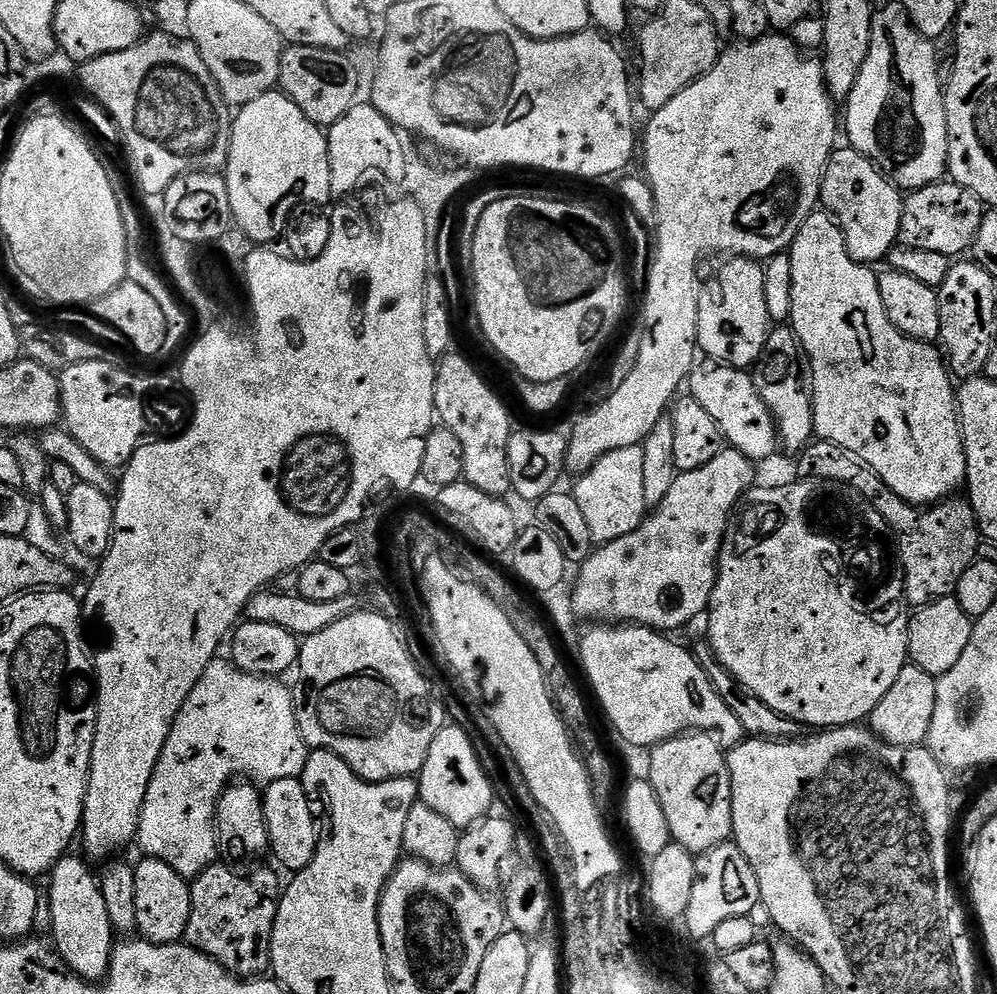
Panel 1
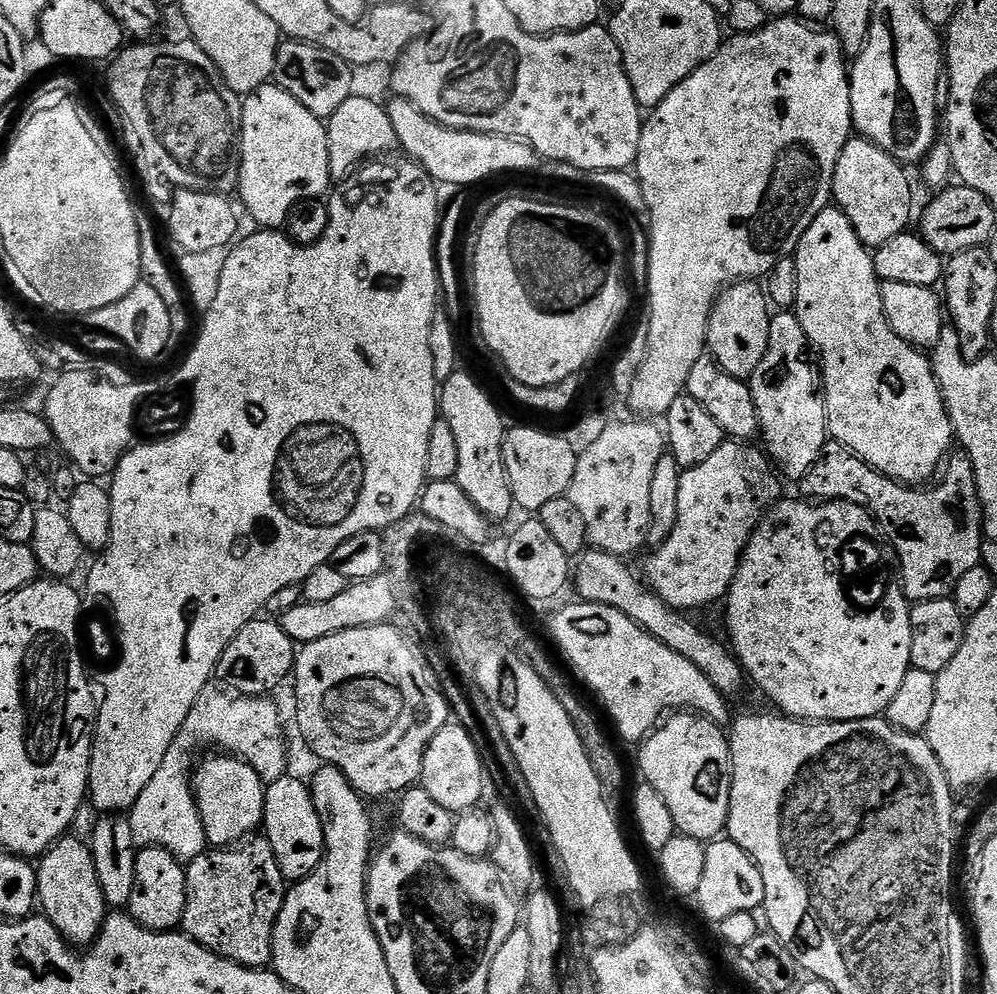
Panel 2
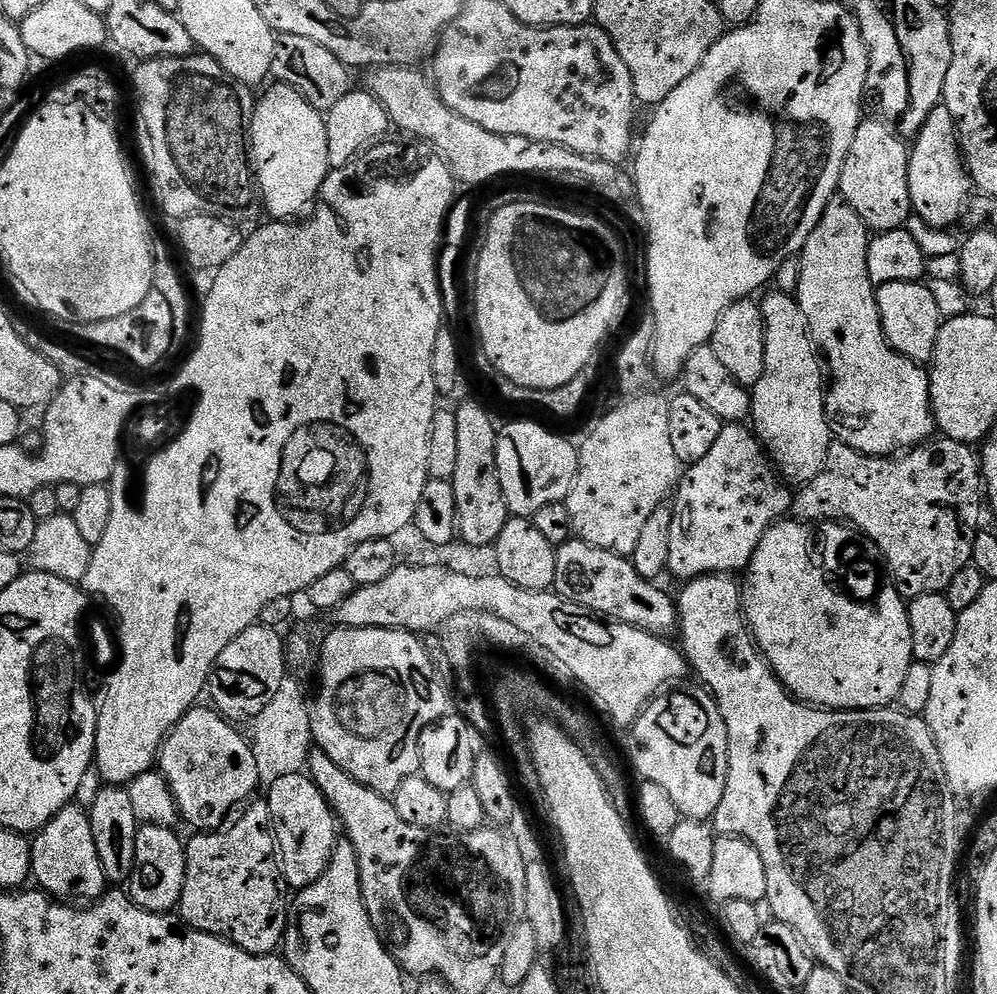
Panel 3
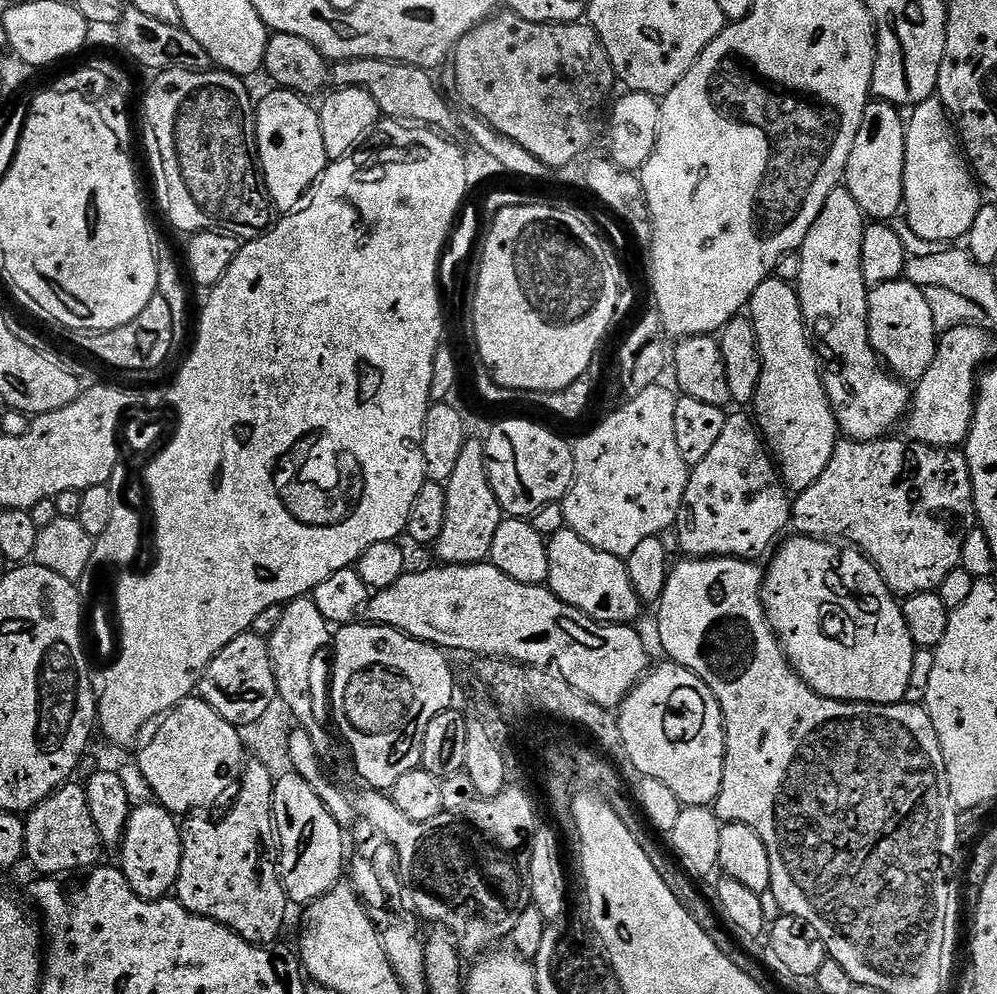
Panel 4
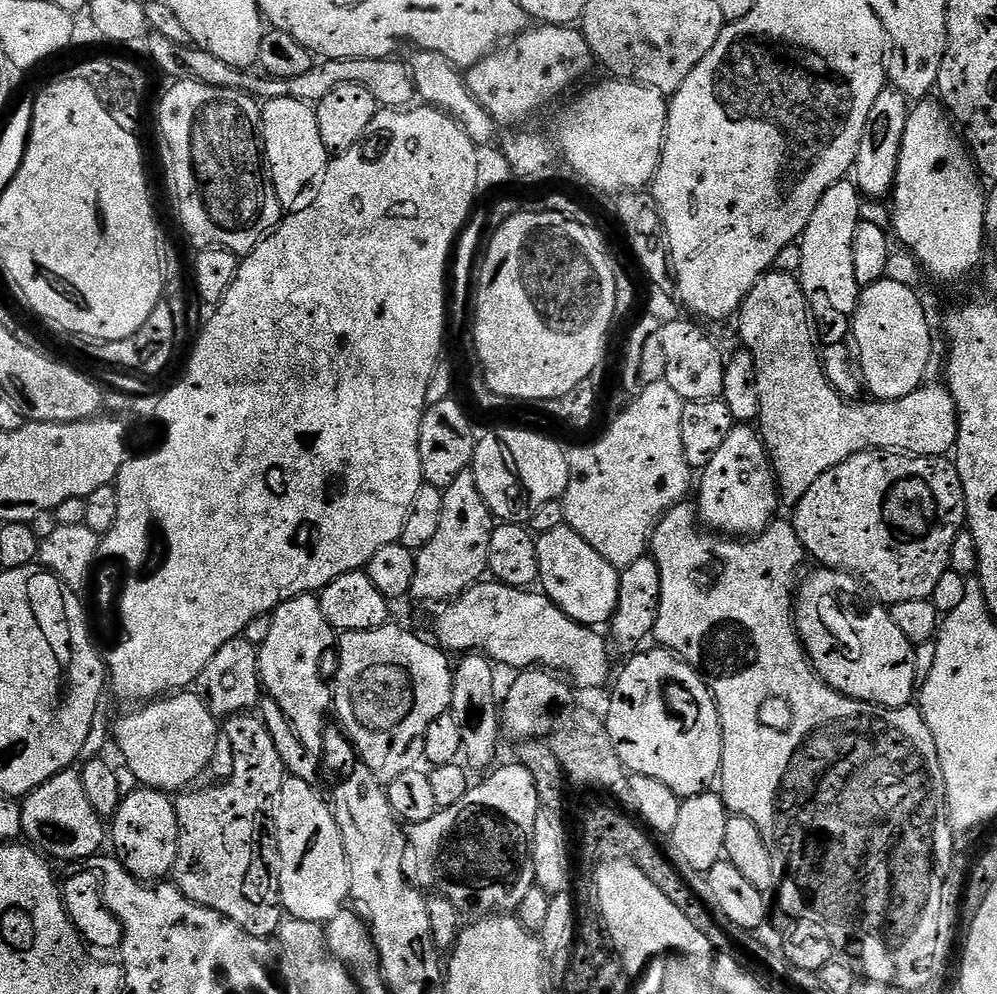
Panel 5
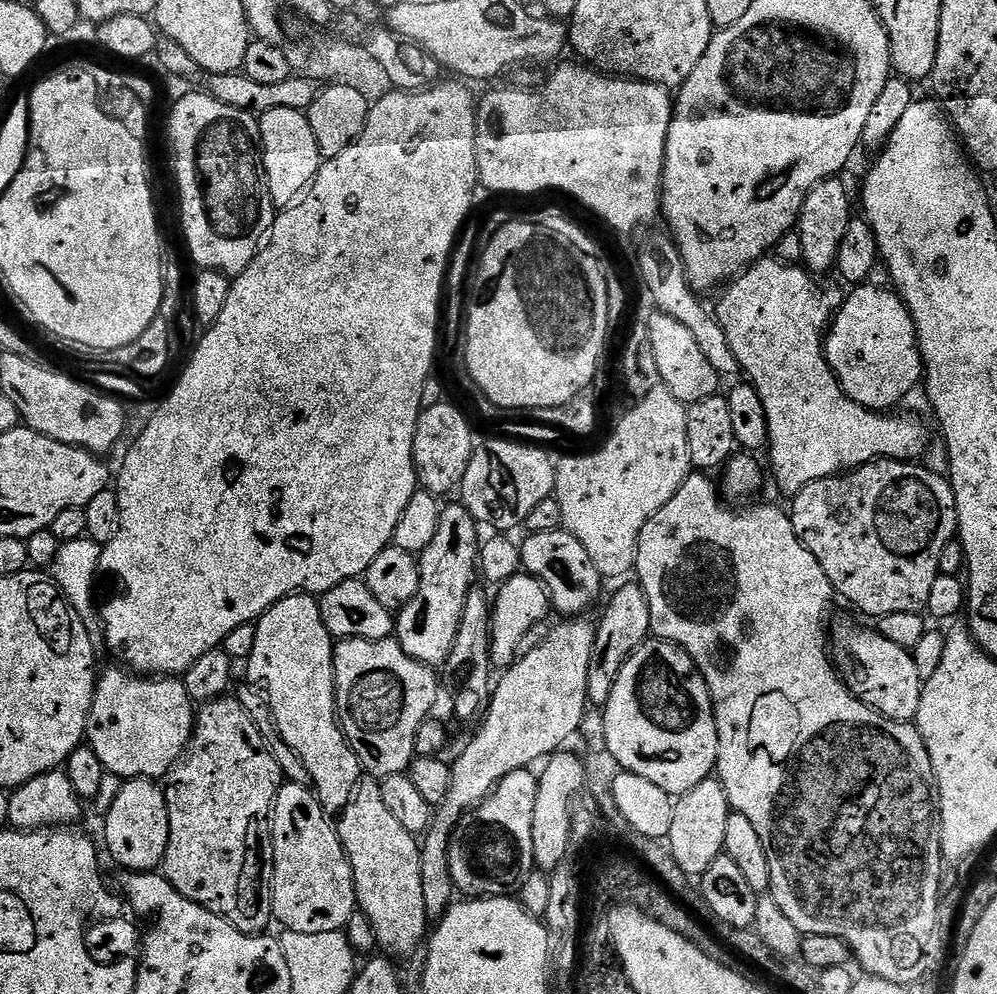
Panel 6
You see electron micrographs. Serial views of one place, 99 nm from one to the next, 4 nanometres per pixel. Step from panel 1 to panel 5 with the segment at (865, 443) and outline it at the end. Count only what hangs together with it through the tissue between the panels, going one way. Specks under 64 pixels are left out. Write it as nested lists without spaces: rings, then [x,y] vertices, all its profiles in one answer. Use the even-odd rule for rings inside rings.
[[[845,178],[830,186],[830,190],[822,194],[822,202],[818,202],[804,235],[798,241],[802,250],[802,266],[798,273],[800,288],[804,291],[808,311],[814,314],[818,328],[820,323],[819,339],[832,344],[822,352],[824,373],[837,392],[845,398],[855,397],[855,392],[862,388],[857,361],[849,345],[840,344],[846,340],[850,328],[849,317],[855,312],[862,291],[860,283],[854,278],[854,234],[862,219],[860,200],[862,201],[862,193],[851,179]]]

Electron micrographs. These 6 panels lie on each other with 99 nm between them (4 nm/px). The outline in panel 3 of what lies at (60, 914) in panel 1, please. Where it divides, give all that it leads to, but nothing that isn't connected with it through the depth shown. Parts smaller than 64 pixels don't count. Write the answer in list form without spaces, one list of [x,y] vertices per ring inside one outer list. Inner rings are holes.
[[[73,802],[58,810],[31,841],[31,879],[37,880],[43,891],[60,902],[91,902],[100,899],[106,891],[98,846],[94,846],[94,830],[87,811],[78,805]]]

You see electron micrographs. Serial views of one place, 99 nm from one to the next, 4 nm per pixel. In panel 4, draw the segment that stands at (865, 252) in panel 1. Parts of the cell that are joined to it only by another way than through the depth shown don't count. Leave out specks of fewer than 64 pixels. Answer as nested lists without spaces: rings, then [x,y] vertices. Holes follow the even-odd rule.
[[[887,102],[869,103],[862,118],[862,126],[858,130],[858,138],[854,138],[854,150],[850,150],[850,158],[846,162],[846,170],[844,171],[844,179],[842,181],[843,187],[847,188],[850,194],[854,194],[854,202],[858,202],[858,206],[863,210],[865,217],[872,222],[895,221],[895,216],[898,214],[901,215],[904,206],[904,159],[906,158],[906,138],[904,134],[906,131],[906,120],[903,115],[900,117],[900,112],[901,109],[895,104],[889,104]]]

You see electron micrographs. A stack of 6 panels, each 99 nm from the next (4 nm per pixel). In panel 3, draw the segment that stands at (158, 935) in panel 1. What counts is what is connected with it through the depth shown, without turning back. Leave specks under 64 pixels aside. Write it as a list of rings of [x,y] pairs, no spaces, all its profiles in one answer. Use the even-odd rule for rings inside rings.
[[[157,824],[137,827],[134,842],[134,867],[126,881],[126,891],[139,908],[151,912],[171,913],[182,898],[182,886],[186,882],[186,844],[176,830]]]

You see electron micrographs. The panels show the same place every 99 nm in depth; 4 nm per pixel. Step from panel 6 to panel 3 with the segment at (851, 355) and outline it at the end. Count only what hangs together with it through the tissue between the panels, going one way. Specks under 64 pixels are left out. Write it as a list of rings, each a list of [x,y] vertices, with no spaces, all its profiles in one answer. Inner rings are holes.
[[[890,282],[876,288],[880,325],[888,344],[915,364],[927,365],[936,349],[942,317],[934,297],[924,282]]]

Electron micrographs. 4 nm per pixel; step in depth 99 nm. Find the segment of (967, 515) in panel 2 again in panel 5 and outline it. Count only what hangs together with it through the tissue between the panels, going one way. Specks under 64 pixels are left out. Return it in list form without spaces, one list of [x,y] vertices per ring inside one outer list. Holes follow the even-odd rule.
[[[869,450],[858,452],[846,458],[838,466],[831,468],[826,474],[822,474],[806,490],[806,494],[794,505],[793,516],[790,516],[790,523],[796,527],[798,538],[804,545],[804,551],[809,557],[812,556],[821,565],[830,568],[839,568],[845,572],[853,573],[860,577],[869,588],[873,596],[885,606],[891,606],[898,602],[912,602],[914,600],[927,600],[934,594],[934,586],[938,586],[938,578],[950,570],[952,563],[952,547],[954,538],[965,527],[968,507],[964,504],[964,487],[960,481],[960,475],[955,463],[948,460],[944,454],[933,454],[930,456],[918,456],[905,454],[899,450]]]

